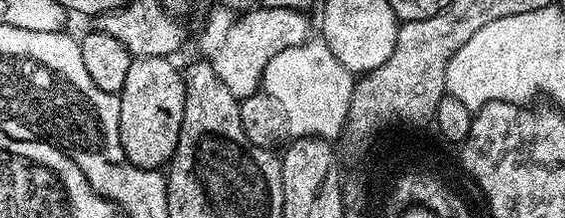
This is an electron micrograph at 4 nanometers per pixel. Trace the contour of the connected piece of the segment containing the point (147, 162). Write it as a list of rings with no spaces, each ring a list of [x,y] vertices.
[[[170,57],[134,58],[125,75],[122,91],[117,95],[118,135],[124,158],[142,169],[162,168],[175,153],[177,139],[180,138],[185,85],[180,68],[173,64]]]

